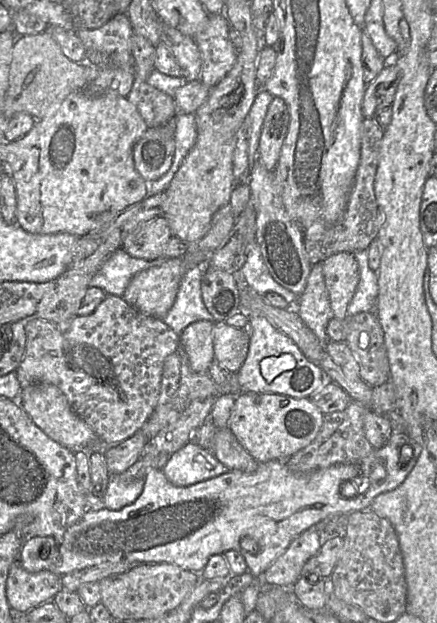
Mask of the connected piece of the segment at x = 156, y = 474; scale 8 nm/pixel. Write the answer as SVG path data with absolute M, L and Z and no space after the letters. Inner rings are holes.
M395 429L389 440L381 448L374 449L366 458L356 463L336 464L306 474L292 472L283 460L271 460L260 463L252 473L228 470L224 474L189 486L176 486L166 478L162 469L152 467L145 473L142 493L133 503L119 510L89 508L62 537L37 536L25 540L18 560L30 573L46 570L62 577L70 572L107 562L129 564L129 569L142 564L170 563L201 573L211 556L236 550L244 556L247 571L255 579L260 579L291 541L305 530L334 515L370 510L376 496L397 488L405 480L421 451L421 445L405 431ZM362 476L369 480L368 488L365 486L362 490L365 490L364 492L360 485L357 493L351 493L350 490L348 493L344 492ZM245 536L252 537L258 543L256 554L241 546L240 541Z

